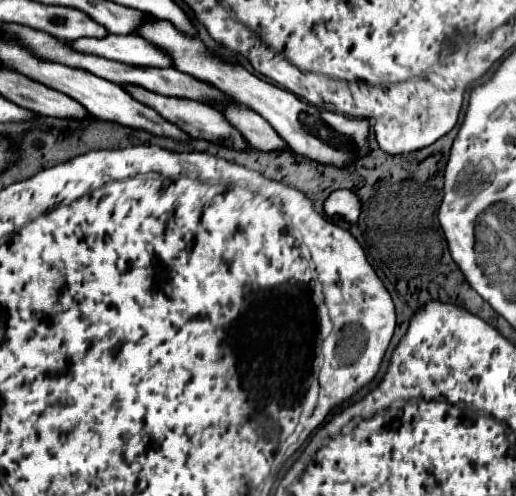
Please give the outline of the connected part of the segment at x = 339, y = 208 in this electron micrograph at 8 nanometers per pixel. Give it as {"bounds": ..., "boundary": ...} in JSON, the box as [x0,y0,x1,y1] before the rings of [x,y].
{"bounds":[324,190,360,222],"boundary":[[[336,190],[324,202],[324,212],[332,218],[344,218],[348,222],[356,222],[360,216],[360,198],[352,190]]]}

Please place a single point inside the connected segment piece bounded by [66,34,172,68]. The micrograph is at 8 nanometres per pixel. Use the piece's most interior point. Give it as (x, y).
(132, 49)

